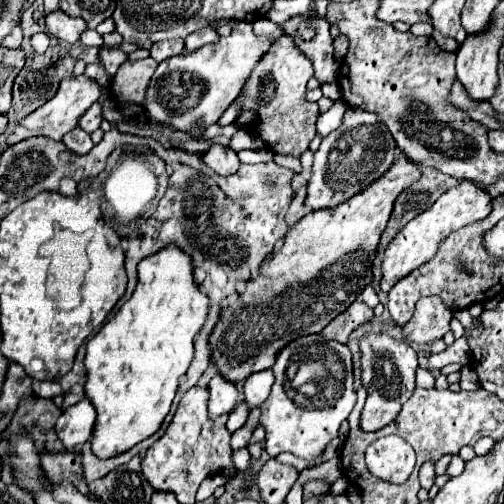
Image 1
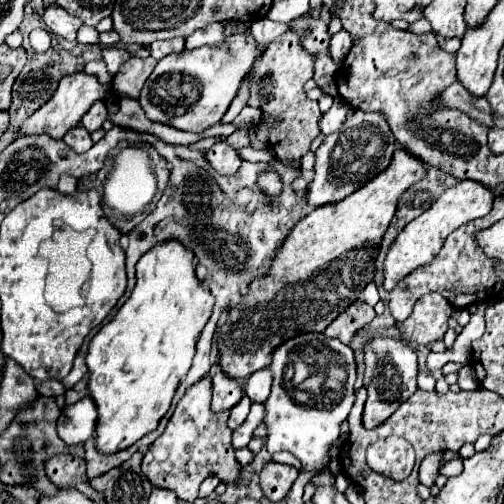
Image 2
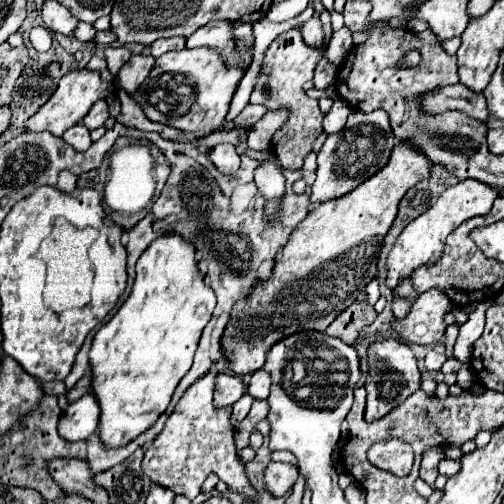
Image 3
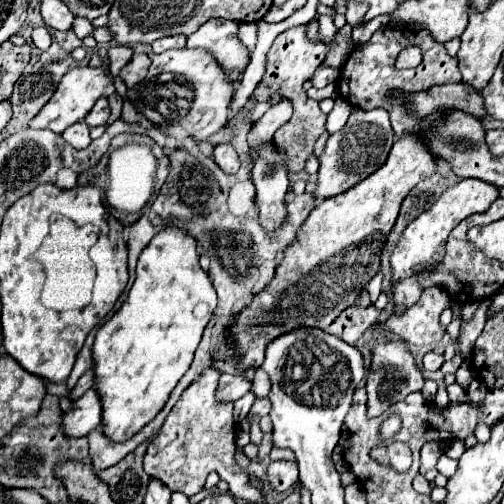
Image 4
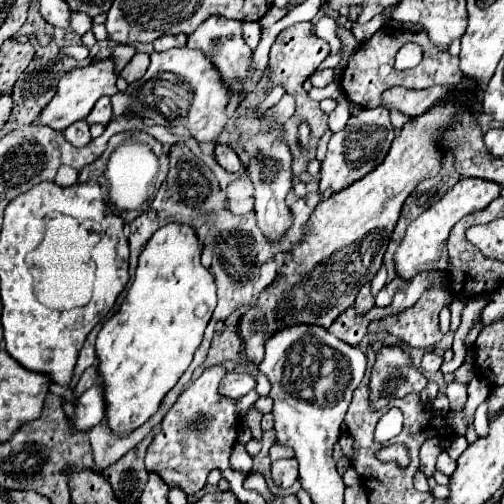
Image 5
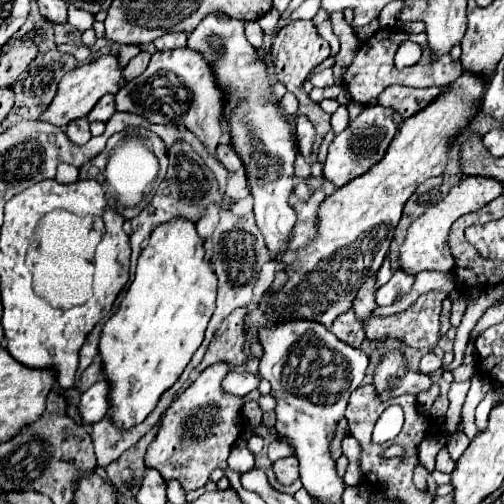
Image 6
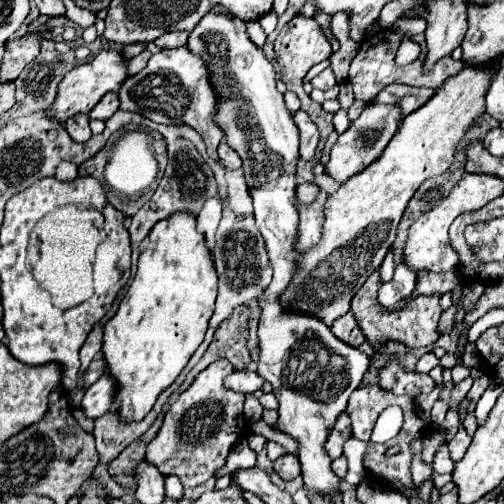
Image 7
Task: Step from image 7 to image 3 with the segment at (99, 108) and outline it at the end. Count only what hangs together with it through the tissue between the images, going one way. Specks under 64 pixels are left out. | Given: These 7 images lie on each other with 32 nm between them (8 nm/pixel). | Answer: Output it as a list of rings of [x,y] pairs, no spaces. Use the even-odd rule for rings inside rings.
[[[98,100],[92,108],[90,108],[90,112],[84,116],[84,120],[82,120],[82,124],[88,128],[88,130],[94,130],[94,128],[100,128],[100,126],[104,126],[104,122],[108,120],[108,104],[106,104],[106,100]]]

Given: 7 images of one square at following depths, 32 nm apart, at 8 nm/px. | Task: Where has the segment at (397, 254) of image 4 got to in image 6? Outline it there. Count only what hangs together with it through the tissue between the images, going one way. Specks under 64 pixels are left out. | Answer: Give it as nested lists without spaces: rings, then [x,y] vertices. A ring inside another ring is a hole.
[[[462,176],[462,180],[448,192],[444,200],[428,208],[418,220],[414,220],[408,228],[406,240],[400,246],[398,260],[400,268],[406,274],[418,274],[422,270],[438,270],[438,272],[450,272],[452,270],[452,254],[448,252],[448,230],[450,226],[464,214],[476,212],[494,198],[502,194],[502,184],[496,180],[488,180],[484,176]]]

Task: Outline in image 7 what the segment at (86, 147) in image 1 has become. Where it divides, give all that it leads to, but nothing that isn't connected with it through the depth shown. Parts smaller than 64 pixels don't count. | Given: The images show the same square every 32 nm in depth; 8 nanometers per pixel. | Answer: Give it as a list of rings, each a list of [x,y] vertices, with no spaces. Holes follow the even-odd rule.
[[[80,114],[80,116],[72,118],[72,120],[68,120],[64,126],[66,126],[66,132],[70,134],[70,138],[72,138],[74,142],[78,142],[78,144],[84,144],[84,142],[92,136],[86,114]]]

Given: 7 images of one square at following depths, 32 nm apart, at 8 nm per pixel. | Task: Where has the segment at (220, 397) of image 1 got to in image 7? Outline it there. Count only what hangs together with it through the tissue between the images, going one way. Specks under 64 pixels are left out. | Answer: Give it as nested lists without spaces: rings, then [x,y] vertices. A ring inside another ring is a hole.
[[[236,370],[224,380],[224,386],[228,390],[240,392],[240,394],[250,394],[254,390],[260,390],[260,384],[264,384],[264,378],[256,372],[248,372],[248,370]]]

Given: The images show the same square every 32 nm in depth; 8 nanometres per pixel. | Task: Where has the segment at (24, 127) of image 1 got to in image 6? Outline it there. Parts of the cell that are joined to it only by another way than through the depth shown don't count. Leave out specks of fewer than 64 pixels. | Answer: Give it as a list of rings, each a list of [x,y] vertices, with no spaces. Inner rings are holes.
[[[114,54],[108,56],[100,56],[96,60],[92,60],[90,64],[78,66],[70,72],[66,72],[58,84],[58,92],[52,100],[52,104],[42,112],[40,120],[50,122],[52,126],[64,128],[66,124],[70,124],[72,120],[78,120],[82,116],[88,116],[88,112],[94,108],[94,104],[104,96],[104,94],[116,94],[118,88],[118,80],[122,78],[122,70],[118,68],[118,58]]]

